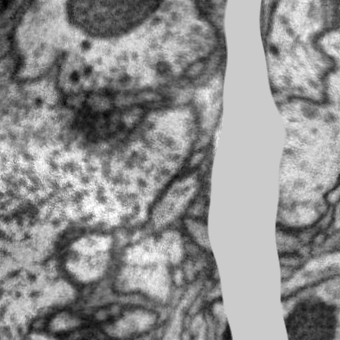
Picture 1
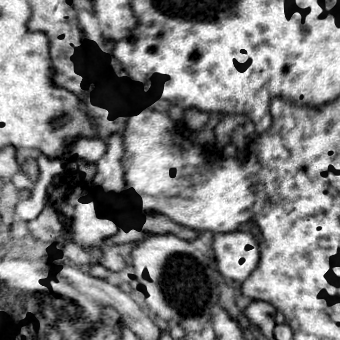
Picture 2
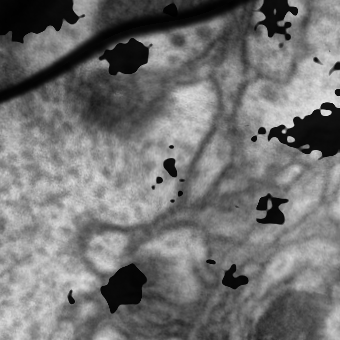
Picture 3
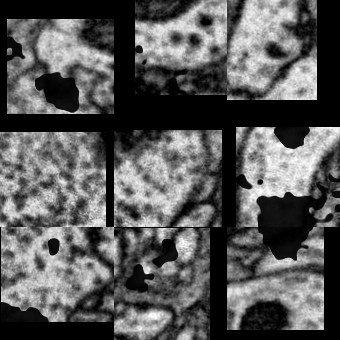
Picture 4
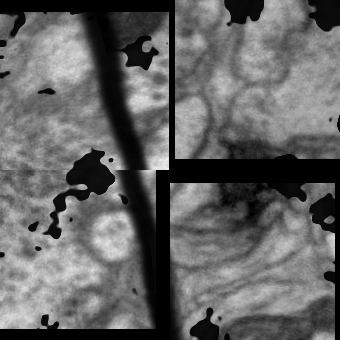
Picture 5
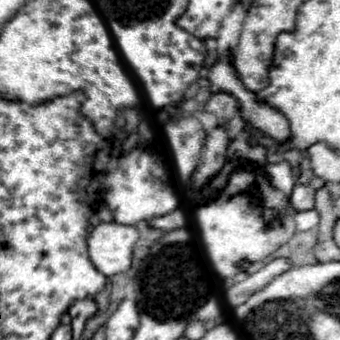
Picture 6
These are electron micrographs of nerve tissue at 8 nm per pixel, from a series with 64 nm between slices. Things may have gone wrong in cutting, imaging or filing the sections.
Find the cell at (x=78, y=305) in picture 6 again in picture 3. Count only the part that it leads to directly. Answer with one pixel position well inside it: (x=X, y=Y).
(x=86, y=309)

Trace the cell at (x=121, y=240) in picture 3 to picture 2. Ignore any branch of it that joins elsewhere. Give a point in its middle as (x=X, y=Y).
(x=237, y=252)

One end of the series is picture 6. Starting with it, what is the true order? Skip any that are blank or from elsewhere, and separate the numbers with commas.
6, 2, 5, 3, 1, 4

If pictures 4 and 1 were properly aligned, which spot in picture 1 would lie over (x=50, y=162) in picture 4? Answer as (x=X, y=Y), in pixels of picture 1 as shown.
(x=30, y=144)

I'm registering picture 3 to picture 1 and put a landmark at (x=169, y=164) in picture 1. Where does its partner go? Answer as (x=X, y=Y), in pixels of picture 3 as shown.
(x=192, y=139)

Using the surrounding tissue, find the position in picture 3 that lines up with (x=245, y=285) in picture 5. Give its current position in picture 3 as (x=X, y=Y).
(x=275, y=253)

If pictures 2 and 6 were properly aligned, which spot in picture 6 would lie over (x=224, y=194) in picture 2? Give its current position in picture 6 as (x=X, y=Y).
(x=136, y=181)

